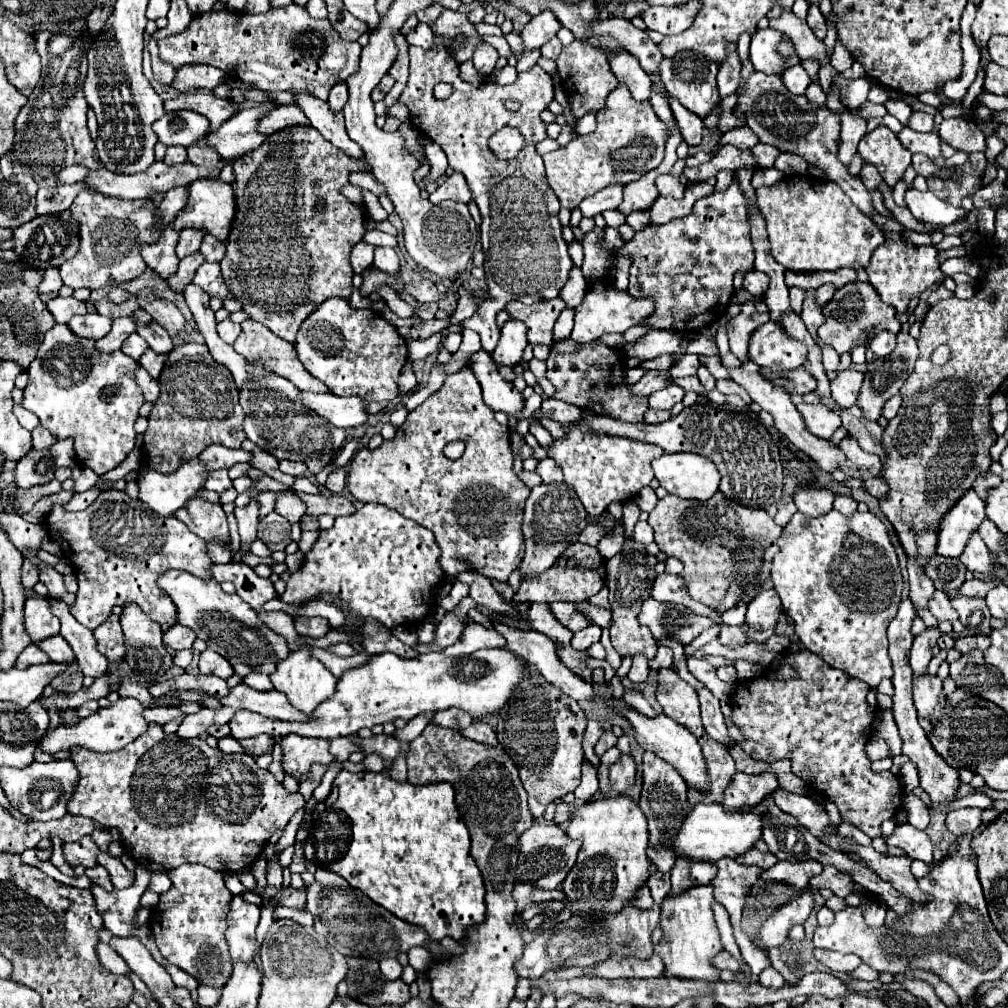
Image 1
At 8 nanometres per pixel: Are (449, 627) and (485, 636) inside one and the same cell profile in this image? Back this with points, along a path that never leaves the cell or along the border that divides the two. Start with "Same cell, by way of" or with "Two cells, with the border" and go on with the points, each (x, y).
Two cells, with the border (443, 652), (447, 647), (454, 645), (461, 638), (461, 633), (464, 631), (466, 623)

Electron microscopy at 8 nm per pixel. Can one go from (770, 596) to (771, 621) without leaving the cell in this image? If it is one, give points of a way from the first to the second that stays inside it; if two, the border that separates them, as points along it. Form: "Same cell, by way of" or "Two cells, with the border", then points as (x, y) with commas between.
Same cell, by way of (762, 610)

